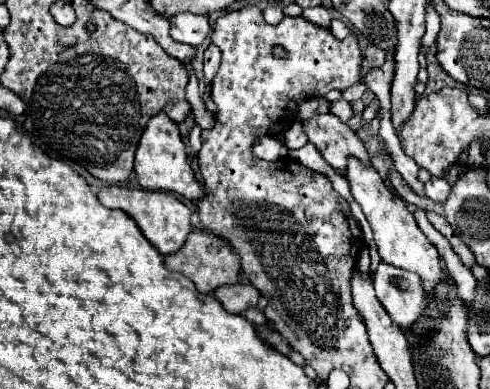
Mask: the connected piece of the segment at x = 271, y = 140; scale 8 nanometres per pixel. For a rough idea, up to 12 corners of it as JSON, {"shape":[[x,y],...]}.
{"shape":[[261,137],[253,153],[265,161],[287,157],[289,149],[275,137]]}

